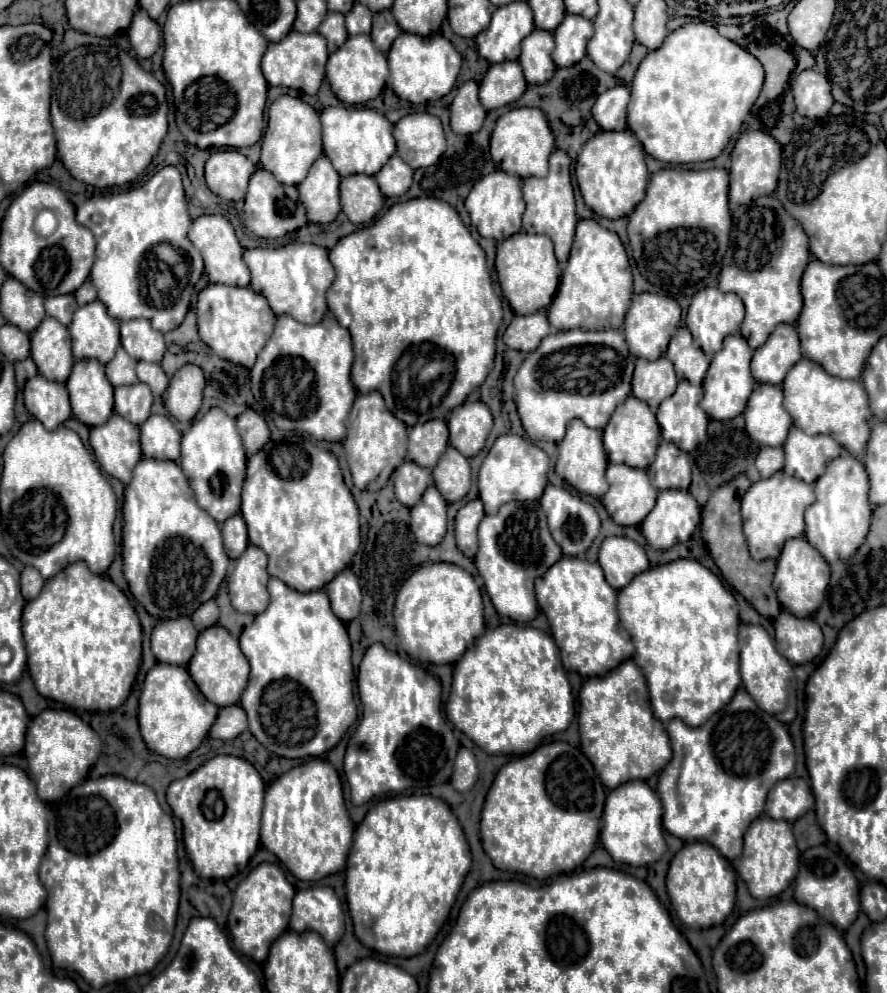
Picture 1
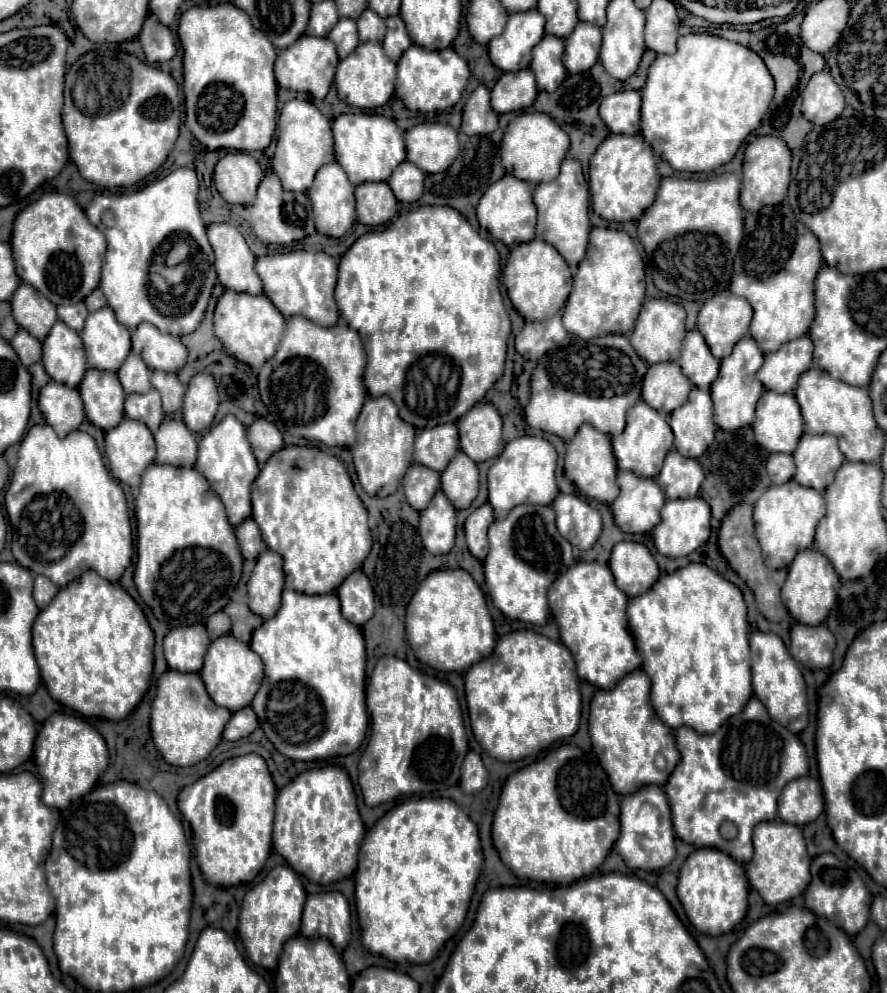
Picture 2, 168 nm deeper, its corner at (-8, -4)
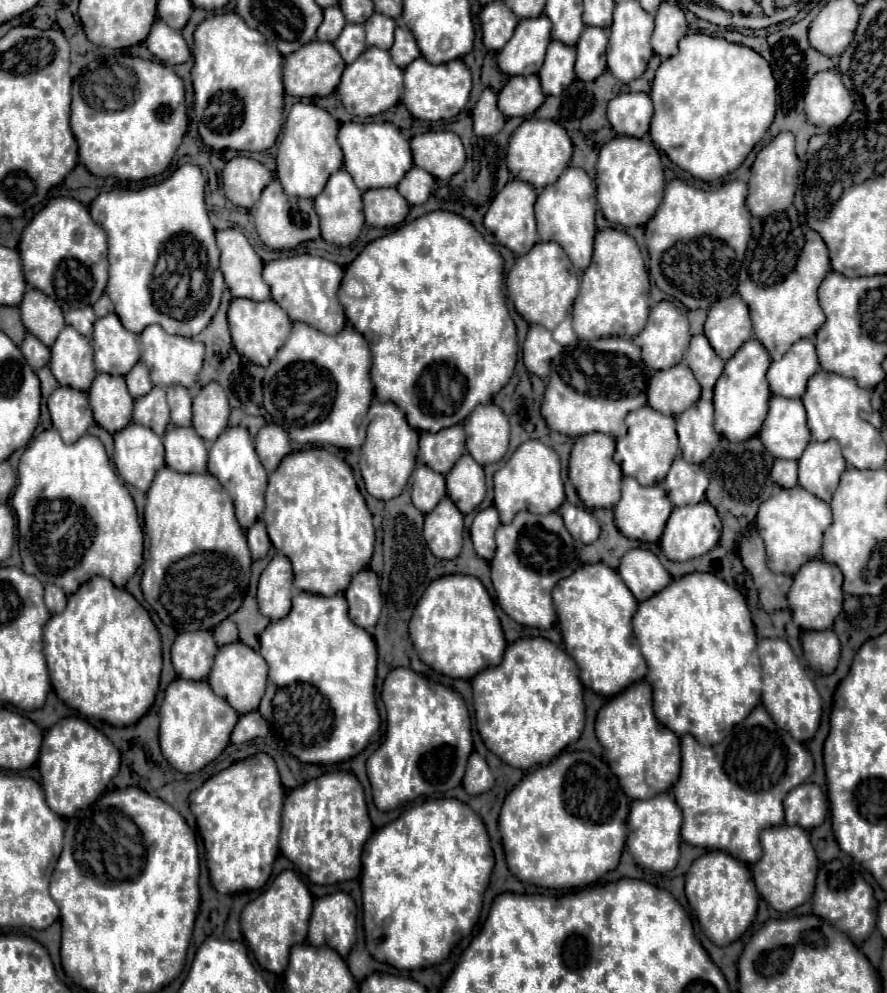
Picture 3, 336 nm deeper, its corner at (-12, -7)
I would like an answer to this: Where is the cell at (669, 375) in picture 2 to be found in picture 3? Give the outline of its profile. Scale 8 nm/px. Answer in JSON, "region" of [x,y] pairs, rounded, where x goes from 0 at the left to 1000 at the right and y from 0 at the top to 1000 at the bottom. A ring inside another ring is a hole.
{"region":[[[764,366],[753,374],[740,374],[731,390],[731,408],[749,418],[767,418],[789,400],[789,388],[780,374]]]}

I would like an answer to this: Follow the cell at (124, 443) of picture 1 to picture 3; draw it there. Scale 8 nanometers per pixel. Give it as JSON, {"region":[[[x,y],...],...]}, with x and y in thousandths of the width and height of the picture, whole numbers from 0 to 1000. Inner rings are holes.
{"region":[[[144,426],[144,430],[129,436],[129,468],[142,486],[156,490],[158,494],[167,494],[167,490],[174,482],[174,476],[185,470],[183,442],[162,428]]]}

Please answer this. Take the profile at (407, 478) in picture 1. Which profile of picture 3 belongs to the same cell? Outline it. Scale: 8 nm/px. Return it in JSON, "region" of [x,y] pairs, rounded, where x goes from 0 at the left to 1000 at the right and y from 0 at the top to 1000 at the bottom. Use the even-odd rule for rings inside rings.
{"region":[[[471,468],[462,480],[464,488],[464,507],[478,519],[492,511],[492,507],[503,501],[501,478],[487,474],[485,470]]]}

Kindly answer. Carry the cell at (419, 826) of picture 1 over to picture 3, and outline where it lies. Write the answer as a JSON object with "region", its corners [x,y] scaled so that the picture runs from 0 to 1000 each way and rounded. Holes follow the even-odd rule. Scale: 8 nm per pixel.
{"region":[[[513,804],[481,805],[460,813],[446,827],[424,837],[408,861],[408,917],[415,958],[451,978],[498,970],[514,948],[525,944],[541,923],[543,901],[552,887],[557,861],[543,825]]]}

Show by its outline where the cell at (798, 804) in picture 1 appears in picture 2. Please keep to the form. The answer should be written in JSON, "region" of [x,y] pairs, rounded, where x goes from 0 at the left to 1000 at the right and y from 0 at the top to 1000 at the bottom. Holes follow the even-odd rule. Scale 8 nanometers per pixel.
{"region":[[[906,781],[893,785],[893,790],[886,790],[879,806],[877,806],[877,822],[897,832],[906,832],[918,828],[929,816],[929,804],[924,788]],[[920,800],[922,800],[922,818],[920,818]]]}

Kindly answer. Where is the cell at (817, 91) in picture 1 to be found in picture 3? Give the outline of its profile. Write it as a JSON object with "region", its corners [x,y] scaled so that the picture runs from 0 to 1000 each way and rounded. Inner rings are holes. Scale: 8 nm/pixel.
{"region":[[[927,72],[913,80],[906,96],[906,112],[915,126],[945,128],[961,114],[963,104],[945,74]]]}

